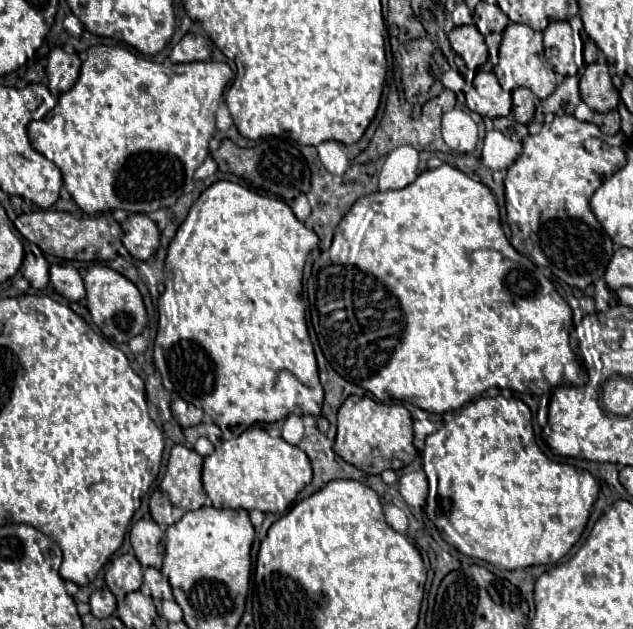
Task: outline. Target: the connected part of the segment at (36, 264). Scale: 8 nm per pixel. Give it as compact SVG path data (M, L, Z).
M26 254L24 264L22 264L22 274L30 282L30 286L36 290L44 290L48 286L48 280L50 280L48 278L48 262L44 258Z

